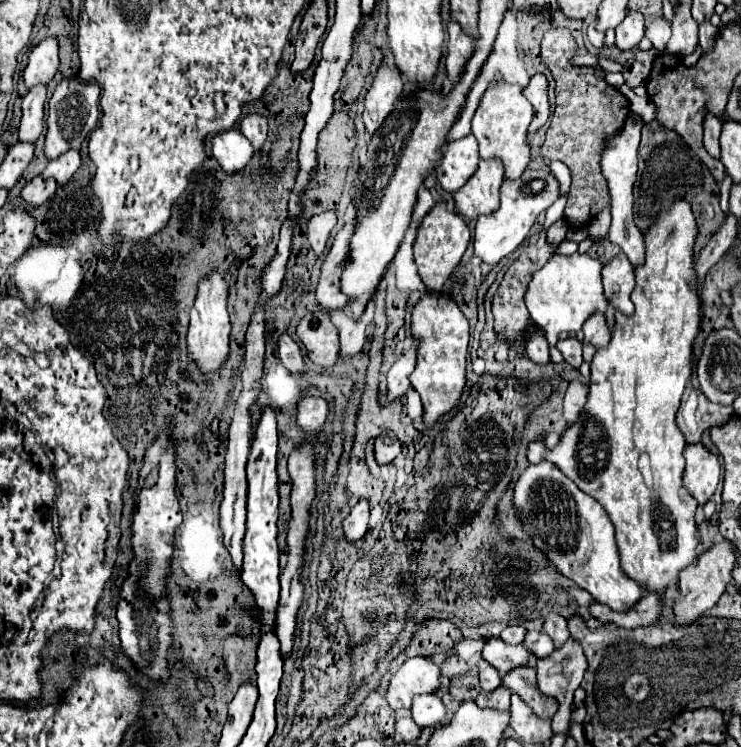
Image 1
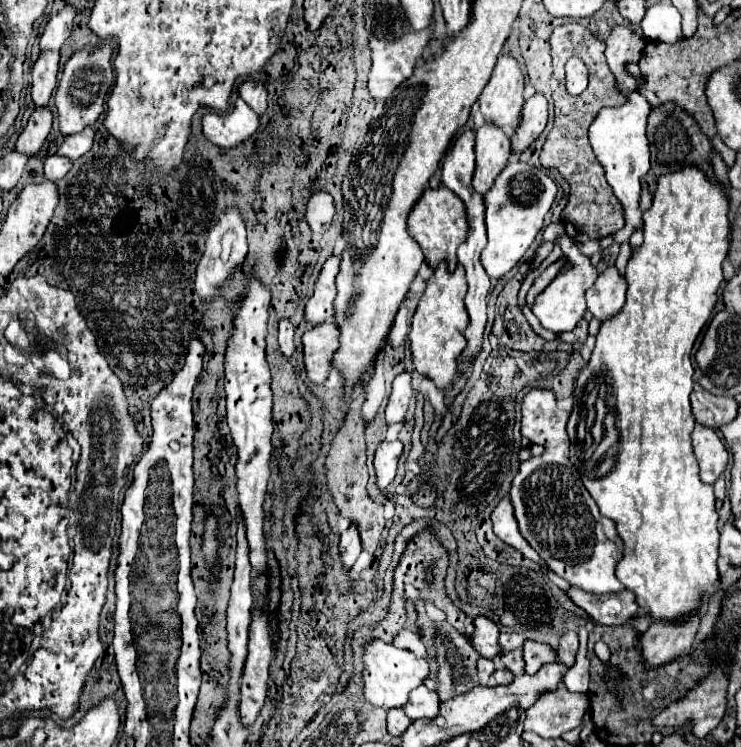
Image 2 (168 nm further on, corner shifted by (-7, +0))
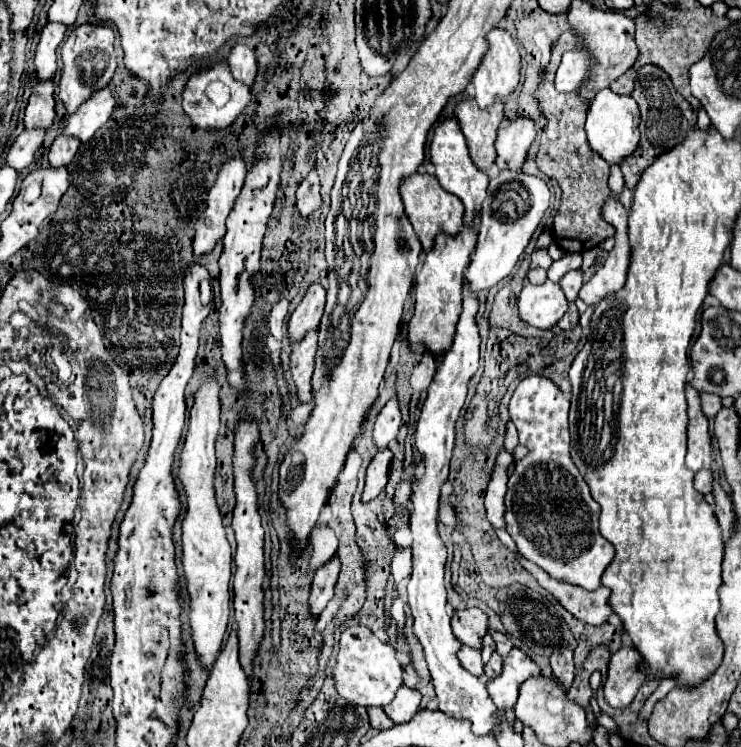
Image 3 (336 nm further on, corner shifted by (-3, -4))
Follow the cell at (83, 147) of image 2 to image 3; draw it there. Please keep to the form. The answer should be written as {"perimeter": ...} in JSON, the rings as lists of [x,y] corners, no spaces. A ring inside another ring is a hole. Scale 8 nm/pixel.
{"perimeter":[[[105,87],[97,91],[97,95],[89,99],[89,103],[83,103],[77,109],[77,113],[69,117],[69,123],[63,133],[67,137],[77,137],[81,143],[87,143],[95,135],[95,131],[107,123],[113,107],[115,107],[115,95],[111,93],[111,89]]]}

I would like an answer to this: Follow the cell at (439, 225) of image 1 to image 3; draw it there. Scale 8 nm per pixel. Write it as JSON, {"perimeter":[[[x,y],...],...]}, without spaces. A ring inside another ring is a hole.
{"perimeter":[[[417,173],[417,175],[411,175],[409,179],[405,179],[405,183],[401,183],[401,197],[403,197],[405,213],[407,213],[413,229],[415,229],[417,239],[423,245],[423,251],[429,251],[433,247],[435,237],[439,233],[457,235],[461,231],[461,227],[463,227],[463,207],[459,203],[459,199],[455,195],[449,195],[433,175]]]}

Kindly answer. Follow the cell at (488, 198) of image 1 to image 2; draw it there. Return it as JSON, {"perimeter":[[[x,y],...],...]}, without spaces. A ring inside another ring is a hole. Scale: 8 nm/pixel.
{"perimeter":[[[483,123],[475,129],[475,175],[473,187],[479,193],[487,193],[493,179],[507,165],[511,155],[511,143],[505,131],[497,129],[493,123]]]}

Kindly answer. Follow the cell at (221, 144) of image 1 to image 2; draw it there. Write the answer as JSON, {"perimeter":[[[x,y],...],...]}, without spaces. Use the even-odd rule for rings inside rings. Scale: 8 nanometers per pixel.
{"perimeter":[[[237,97],[229,111],[205,113],[201,125],[211,143],[219,147],[235,147],[259,129],[259,117],[253,115],[253,109],[249,109],[241,97]]]}

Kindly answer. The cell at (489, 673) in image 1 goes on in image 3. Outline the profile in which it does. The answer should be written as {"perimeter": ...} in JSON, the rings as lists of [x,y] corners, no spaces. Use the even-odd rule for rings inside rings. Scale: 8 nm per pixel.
{"perimeter":[[[461,647],[459,649],[459,655],[457,655],[459,659],[461,659],[461,665],[469,671],[469,673],[473,673],[473,675],[477,675],[477,677],[481,677],[483,675],[483,659],[481,659],[481,653],[477,651],[477,649],[473,649],[473,647]]]}

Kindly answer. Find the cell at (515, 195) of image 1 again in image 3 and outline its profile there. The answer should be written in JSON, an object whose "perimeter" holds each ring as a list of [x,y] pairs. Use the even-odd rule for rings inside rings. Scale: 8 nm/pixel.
{"perimeter":[[[521,169],[499,171],[487,189],[487,199],[481,215],[481,229],[475,253],[471,255],[471,265],[465,271],[465,279],[469,279],[475,293],[483,289],[495,287],[501,279],[505,279],[521,253],[529,245],[539,221],[543,219],[549,207],[549,187],[543,179],[523,173]]]}

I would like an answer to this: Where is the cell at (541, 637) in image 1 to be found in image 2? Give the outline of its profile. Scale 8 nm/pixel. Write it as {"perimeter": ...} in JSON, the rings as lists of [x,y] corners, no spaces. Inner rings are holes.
{"perimeter":[[[525,641],[523,643],[523,659],[525,659],[525,673],[535,675],[543,665],[553,663],[557,659],[555,651],[545,643]]]}

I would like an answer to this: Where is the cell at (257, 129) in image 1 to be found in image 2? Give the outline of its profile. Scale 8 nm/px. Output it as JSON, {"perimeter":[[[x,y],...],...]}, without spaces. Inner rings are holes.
{"perimeter":[[[245,79],[239,85],[239,95],[245,99],[245,103],[249,103],[249,107],[257,113],[263,115],[267,109],[267,89],[265,83],[259,79]]]}

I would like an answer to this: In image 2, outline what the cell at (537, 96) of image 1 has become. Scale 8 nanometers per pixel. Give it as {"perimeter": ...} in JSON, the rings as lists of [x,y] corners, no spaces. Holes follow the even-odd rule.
{"perimeter":[[[541,93],[529,97],[521,109],[521,123],[511,133],[511,151],[523,153],[547,125],[547,99]]]}

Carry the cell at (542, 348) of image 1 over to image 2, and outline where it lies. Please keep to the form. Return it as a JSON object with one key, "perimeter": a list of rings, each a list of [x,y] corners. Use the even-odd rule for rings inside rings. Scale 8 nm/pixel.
{"perimeter":[[[561,259],[557,261],[557,263],[553,263],[553,265],[549,265],[537,279],[535,279],[535,283],[533,283],[533,287],[529,289],[529,293],[527,293],[527,303],[529,303],[529,307],[531,307],[531,303],[533,303],[533,299],[553,281],[553,277],[559,273],[559,269],[561,269]]]}

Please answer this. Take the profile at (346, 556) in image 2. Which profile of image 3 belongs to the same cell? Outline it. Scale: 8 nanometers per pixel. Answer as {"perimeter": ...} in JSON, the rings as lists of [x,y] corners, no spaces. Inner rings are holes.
{"perimeter":[[[335,555],[327,563],[323,563],[321,569],[317,571],[317,575],[313,579],[311,599],[309,599],[309,605],[311,605],[311,613],[313,615],[319,615],[325,609],[327,601],[333,597],[335,585],[337,585],[337,577],[339,577],[339,569],[341,569],[341,561]]]}

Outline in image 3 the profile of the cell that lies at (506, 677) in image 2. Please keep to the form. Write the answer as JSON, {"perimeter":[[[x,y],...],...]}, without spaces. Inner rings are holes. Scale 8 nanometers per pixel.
{"perimeter":[[[493,653],[489,663],[485,665],[485,679],[495,679],[495,675],[501,675],[501,671],[503,671],[503,659],[497,653]]]}

